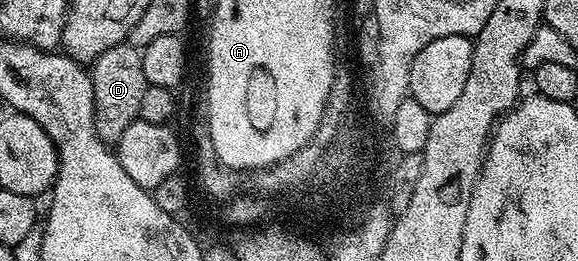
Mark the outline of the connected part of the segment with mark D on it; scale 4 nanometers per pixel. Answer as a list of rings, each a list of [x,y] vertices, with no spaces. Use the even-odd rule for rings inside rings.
[[[126,41],[107,49],[107,53],[94,59],[91,64],[91,74],[93,76],[93,112],[95,113],[97,136],[105,143],[113,145],[116,144],[119,137],[123,137],[123,129],[127,129],[127,125],[131,125],[139,118],[139,105],[143,102],[143,93],[147,86],[143,77],[143,57],[138,48]]]

